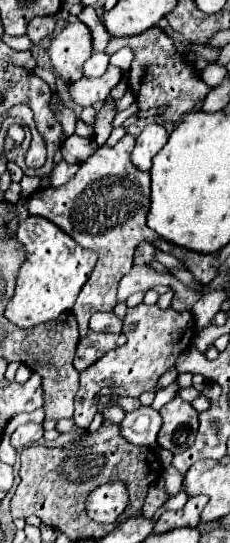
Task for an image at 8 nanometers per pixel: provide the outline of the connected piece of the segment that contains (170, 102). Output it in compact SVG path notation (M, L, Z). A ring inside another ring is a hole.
M151 27L141 35L135 37L121 37L121 39L111 39L105 53L113 55L123 47L131 47L133 51L133 63L131 63L131 71L139 71L145 69L144 73L129 73L129 87L135 93L135 99L139 103L139 109L153 109L153 107L165 107L165 111L161 113L163 119L167 123L177 123L183 119L185 113L193 111L195 107L199 107L199 103L207 97L207 93L211 91L209 85L203 83L203 79L199 79L197 69L193 65L189 65L189 61L185 59L183 51L179 51L173 41L163 33L163 29L159 27Z

